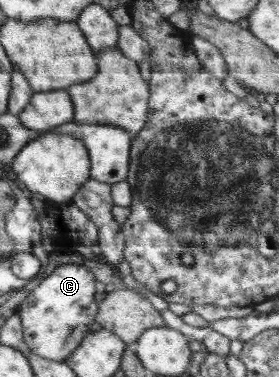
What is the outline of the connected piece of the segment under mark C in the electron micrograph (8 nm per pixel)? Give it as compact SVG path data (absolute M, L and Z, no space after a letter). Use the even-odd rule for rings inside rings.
M61 265L44 279L19 306L19 312L23 317L24 337L31 351L44 355L49 360L67 361L73 352L80 348L81 341L87 336L89 324L93 324L93 318L99 314L93 296L95 296L95 280L85 265Z

